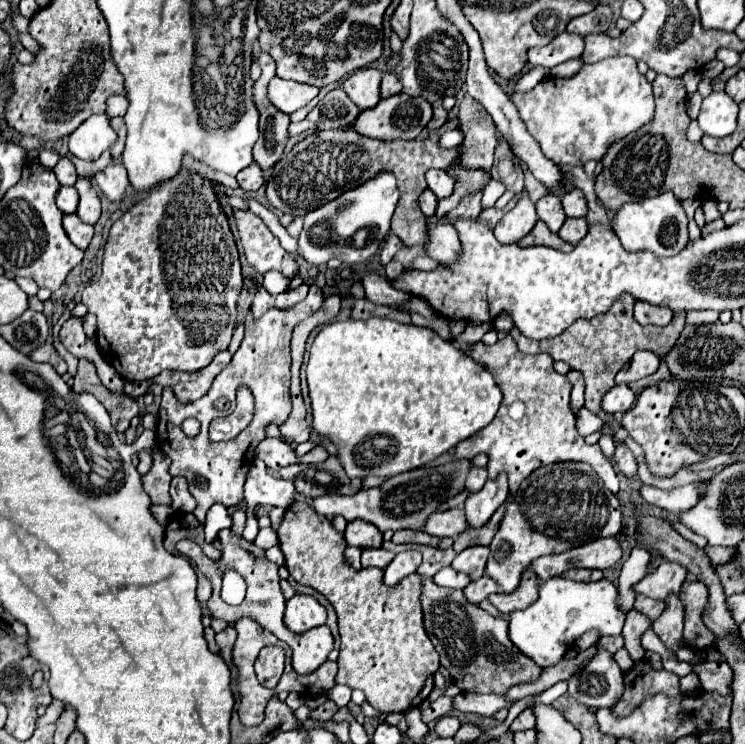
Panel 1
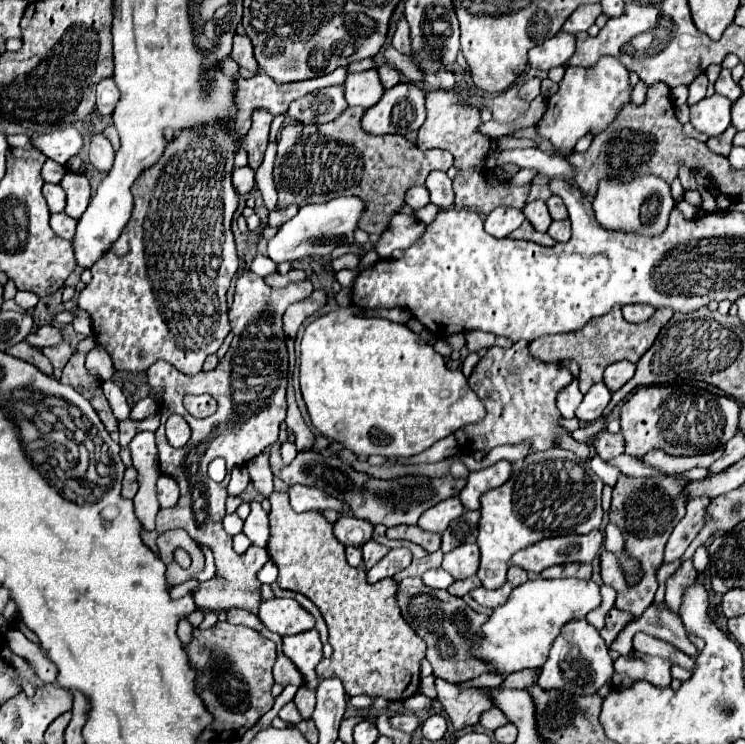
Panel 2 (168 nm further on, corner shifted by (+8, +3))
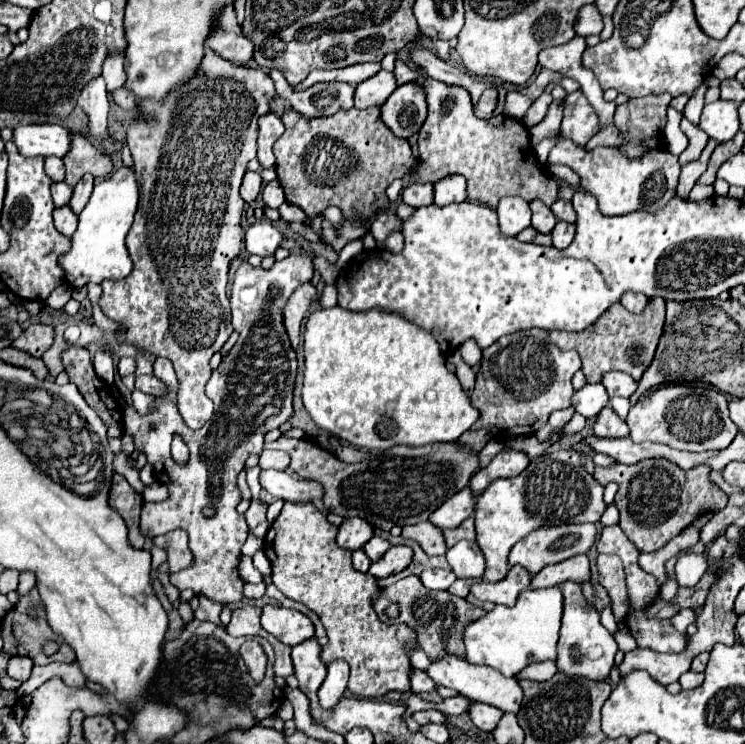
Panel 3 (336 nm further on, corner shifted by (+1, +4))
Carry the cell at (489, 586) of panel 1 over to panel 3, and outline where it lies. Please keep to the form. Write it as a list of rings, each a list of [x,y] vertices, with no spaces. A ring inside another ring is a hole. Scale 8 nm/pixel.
[[[467,578],[467,580],[455,580],[447,590],[451,592],[451,594],[455,594],[455,596],[459,596],[459,598],[465,598],[467,594],[469,594],[469,588],[475,584],[475,582],[479,582],[477,578]]]

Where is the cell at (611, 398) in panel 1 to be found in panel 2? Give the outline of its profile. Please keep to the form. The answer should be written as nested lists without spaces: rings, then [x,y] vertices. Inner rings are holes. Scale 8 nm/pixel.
[[[600,381],[600,383],[592,385],[592,389],[584,395],[580,407],[576,409],[576,417],[580,421],[596,421],[596,419],[600,419],[604,409],[608,407],[610,399],[612,399],[612,393],[610,393],[610,389],[606,389],[606,383]]]

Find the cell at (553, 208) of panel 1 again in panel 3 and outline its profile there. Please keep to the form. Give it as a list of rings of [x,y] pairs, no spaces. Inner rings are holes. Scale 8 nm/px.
[[[533,200],[531,202],[531,212],[533,212],[533,220],[531,220],[531,226],[541,232],[541,234],[549,234],[553,230],[553,226],[557,224],[557,218],[553,216],[553,212],[543,204],[543,202],[537,202]]]

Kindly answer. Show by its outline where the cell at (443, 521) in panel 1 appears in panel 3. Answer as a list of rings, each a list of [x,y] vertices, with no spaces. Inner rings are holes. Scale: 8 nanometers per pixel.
[[[467,486],[465,490],[451,496],[445,504],[441,504],[441,508],[437,508],[429,516],[429,522],[433,522],[441,530],[457,528],[465,518],[473,514],[473,510],[475,510],[475,498],[471,494],[471,488]]]

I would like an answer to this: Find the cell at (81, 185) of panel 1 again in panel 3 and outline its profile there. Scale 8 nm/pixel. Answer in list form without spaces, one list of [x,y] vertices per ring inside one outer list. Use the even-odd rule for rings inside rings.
[[[85,174],[85,176],[77,182],[77,186],[73,188],[73,196],[71,196],[71,200],[69,200],[69,208],[71,208],[75,214],[79,214],[79,212],[85,208],[87,200],[89,200],[89,196],[91,196],[91,190],[93,190],[93,176],[91,176],[91,174]]]

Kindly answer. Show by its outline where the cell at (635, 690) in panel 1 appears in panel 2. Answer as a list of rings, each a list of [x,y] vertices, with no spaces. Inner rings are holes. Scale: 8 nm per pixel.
[[[632,651],[626,657],[618,657],[614,661],[614,687],[630,687],[636,681],[648,681],[656,687],[670,687],[672,663],[660,657],[650,657]]]

